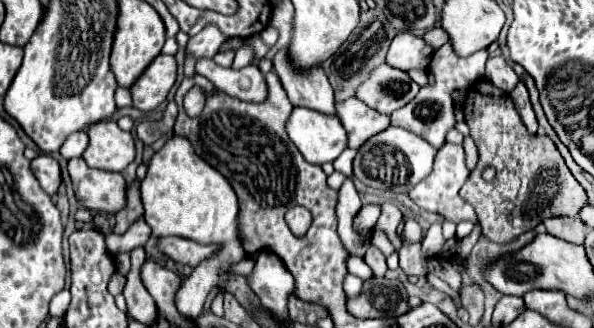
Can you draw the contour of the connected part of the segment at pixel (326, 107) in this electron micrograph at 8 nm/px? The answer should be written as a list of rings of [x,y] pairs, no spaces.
[[[282,50],[274,56],[274,70],[278,72],[282,86],[294,106],[310,108],[322,114],[336,114],[334,92],[320,66],[308,72],[296,72],[288,62],[286,50]]]

